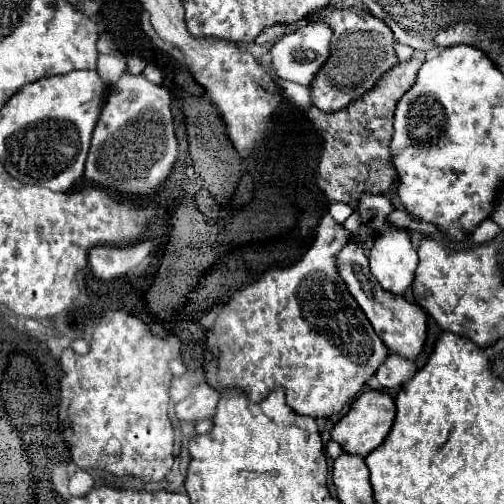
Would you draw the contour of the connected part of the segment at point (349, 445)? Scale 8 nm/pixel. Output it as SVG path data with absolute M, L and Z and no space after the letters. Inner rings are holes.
M369 389L369 391L363 391L361 395L355 397L347 415L343 419L339 419L335 423L335 427L331 429L331 437L343 447L345 453L355 453L355 455L367 457L373 449L377 449L381 445L381 441L385 441L385 437L389 435L389 431L393 427L393 419L395 419L393 397L385 391Z

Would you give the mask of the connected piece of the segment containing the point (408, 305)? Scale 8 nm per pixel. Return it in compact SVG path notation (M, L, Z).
M347 243L341 253L337 255L339 261L339 273L343 281L347 283L351 295L357 299L361 309L365 311L367 319L375 327L375 333L383 339L387 349L391 353L399 353L407 359L417 359L423 351L425 339L427 339L427 313L419 305L407 301L405 297L395 297L395 293L387 293L385 289L379 289L379 281L371 277L367 257L363 253L363 247L359 243Z

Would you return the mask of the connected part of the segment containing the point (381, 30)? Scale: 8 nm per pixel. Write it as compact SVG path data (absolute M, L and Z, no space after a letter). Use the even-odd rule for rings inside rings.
M327 7L311 13L311 17L307 19L327 23L333 31L329 61L325 61L325 65L319 69L309 87L313 105L317 105L325 113L335 113L351 105L355 97L361 97L363 93L371 91L377 85L379 77L383 77L383 73L391 71L399 63L395 53L393 31L381 19L373 17L363 9Z

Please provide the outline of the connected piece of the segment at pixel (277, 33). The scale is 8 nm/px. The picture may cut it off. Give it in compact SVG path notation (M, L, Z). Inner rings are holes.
M273 25L273 27L267 27L267 29L263 29L263 33L255 39L255 43L257 43L257 45L275 43L275 41L279 41L279 39L285 35L285 31L287 31L285 25Z

